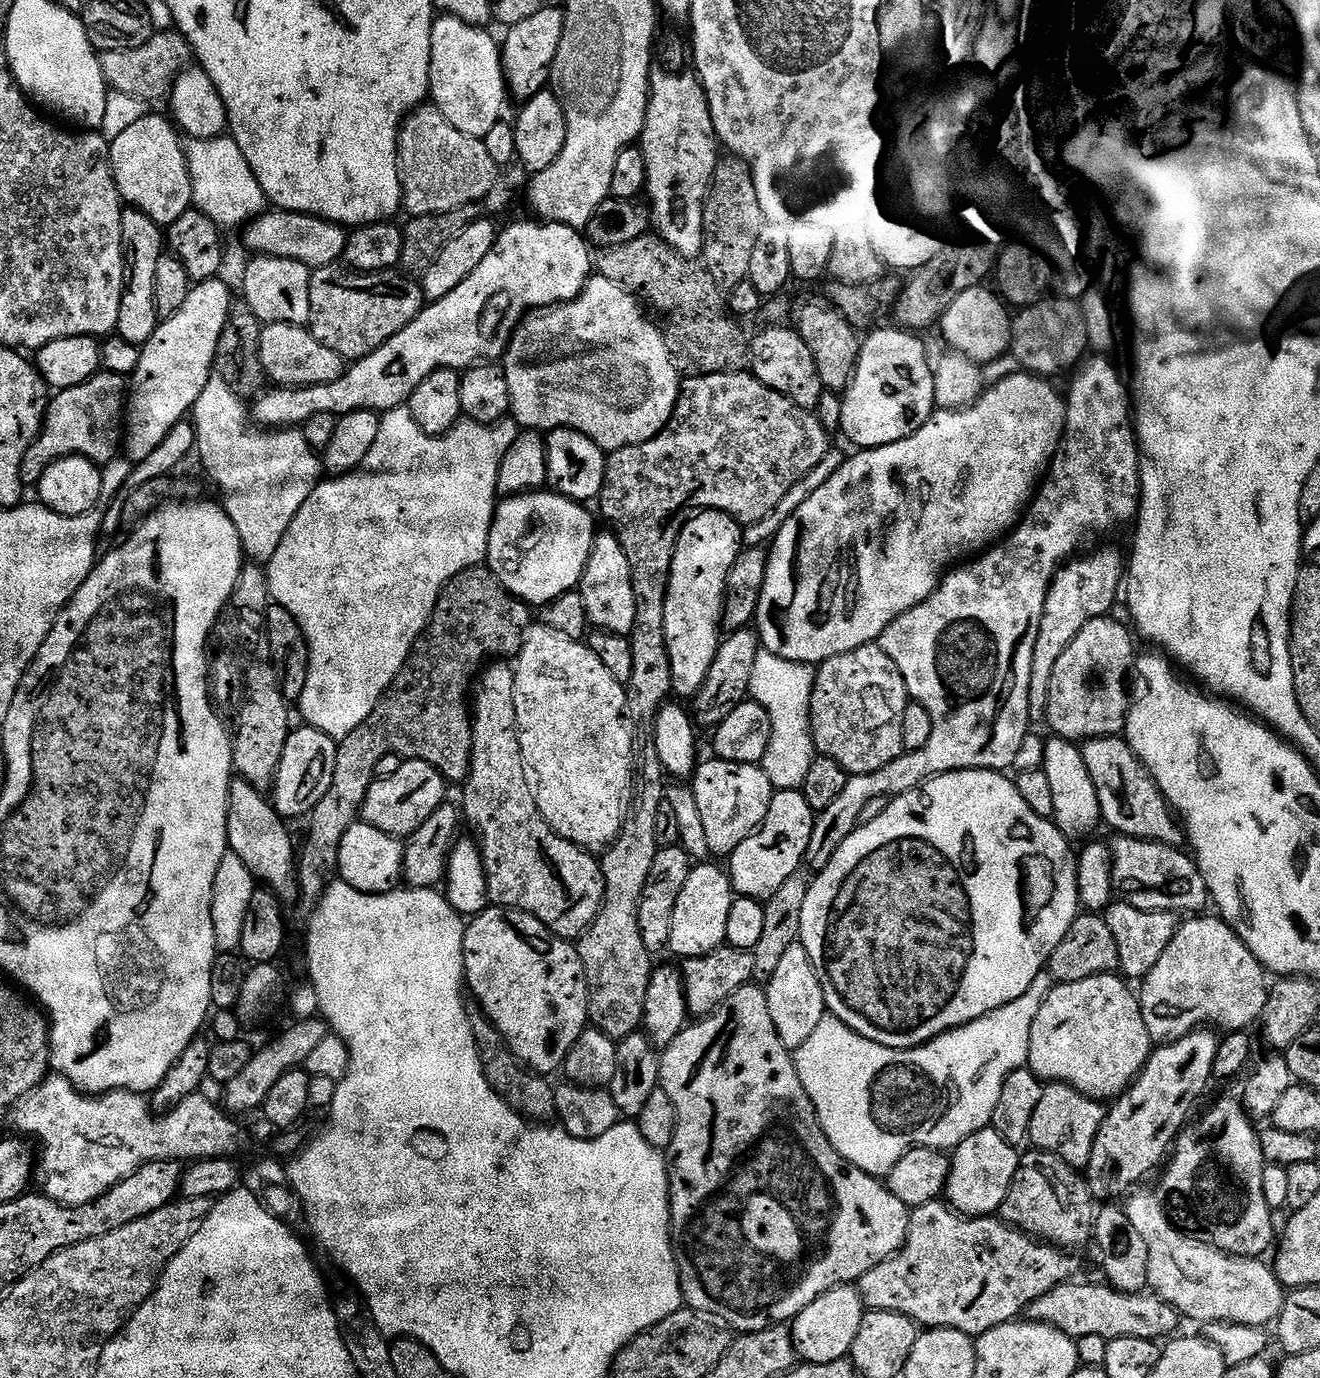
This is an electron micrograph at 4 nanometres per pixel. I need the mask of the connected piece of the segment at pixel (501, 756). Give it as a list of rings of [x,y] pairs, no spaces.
[[[492,662],[487,665],[479,673],[478,679],[474,684],[474,695],[470,700],[470,757],[472,765],[468,771],[468,779],[463,781],[464,788],[464,808],[462,804],[462,820],[468,823],[471,835],[474,837],[479,849],[481,862],[484,864],[485,886],[487,888],[487,899],[498,908],[515,908],[518,912],[529,912],[535,920],[539,920],[545,929],[551,935],[569,942],[579,941],[580,937],[587,932],[590,925],[596,921],[596,915],[599,914],[604,900],[604,878],[602,875],[601,865],[598,863],[595,855],[589,854],[585,849],[577,847],[576,844],[563,840],[557,832],[553,832],[552,828],[545,820],[540,817],[536,810],[536,803],[528,789],[528,783],[524,777],[522,770],[522,762],[520,761],[520,743],[516,734],[516,715],[514,714],[514,698],[512,691],[514,690],[514,682],[512,681],[513,669],[508,668],[504,662]]]

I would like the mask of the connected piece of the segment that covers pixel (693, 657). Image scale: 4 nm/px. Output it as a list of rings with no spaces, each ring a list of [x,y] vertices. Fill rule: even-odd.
[[[701,511],[683,521],[676,538],[676,545],[672,548],[672,561],[666,577],[661,633],[664,653],[668,658],[671,691],[675,695],[677,692],[678,695],[685,696],[685,698],[695,696],[702,682],[706,680],[706,674],[714,662],[716,647],[720,645],[721,639],[718,635],[716,636],[716,628],[718,632],[718,619],[722,614],[724,586],[738,555],[738,547],[736,548],[738,536],[737,533],[736,536],[732,533],[731,527],[733,528],[733,525],[727,516],[722,516],[718,512]]]

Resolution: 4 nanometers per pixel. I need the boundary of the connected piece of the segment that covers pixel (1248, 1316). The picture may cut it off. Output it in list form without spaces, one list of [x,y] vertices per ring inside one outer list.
[[[1136,1190],[1127,1197],[1128,1204],[1123,1205],[1124,1213],[1130,1218],[1134,1230],[1138,1230],[1140,1237],[1146,1241],[1146,1254],[1148,1255],[1148,1288],[1155,1295],[1164,1300],[1180,1313],[1181,1317],[1200,1320],[1204,1324],[1222,1323],[1238,1324],[1242,1327],[1263,1329],[1271,1325],[1279,1317],[1284,1305],[1285,1289],[1280,1279],[1271,1267],[1268,1268],[1260,1258],[1239,1258],[1226,1256],[1209,1244],[1199,1244],[1190,1236],[1185,1236],[1180,1229],[1175,1228],[1168,1219],[1166,1205],[1155,1191],[1140,1192]]]

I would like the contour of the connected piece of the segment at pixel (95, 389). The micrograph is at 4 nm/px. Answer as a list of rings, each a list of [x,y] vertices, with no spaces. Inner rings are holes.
[[[101,370],[86,382],[82,382],[82,386],[59,389],[48,401],[48,409],[44,412],[44,425],[40,428],[38,438],[32,443],[30,450],[26,450],[26,458],[20,467],[22,483],[25,486],[39,485],[42,474],[46,474],[48,467],[67,456],[84,456],[98,466],[117,459],[118,449],[122,444],[122,421],[125,411],[126,380],[113,372]]]

